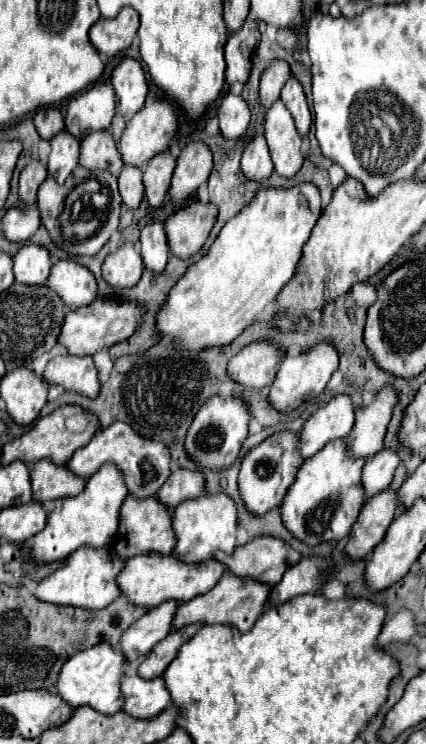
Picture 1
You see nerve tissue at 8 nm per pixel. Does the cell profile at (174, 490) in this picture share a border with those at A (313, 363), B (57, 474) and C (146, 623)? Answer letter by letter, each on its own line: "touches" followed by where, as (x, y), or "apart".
A: apart
B: apart
C: apart

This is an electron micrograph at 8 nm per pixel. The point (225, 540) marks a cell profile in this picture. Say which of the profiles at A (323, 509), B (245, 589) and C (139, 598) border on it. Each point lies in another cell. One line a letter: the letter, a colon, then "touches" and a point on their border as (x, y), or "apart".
A: apart
B: apart
C: touches (189, 562)

